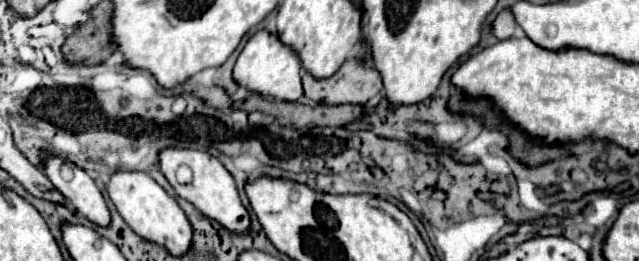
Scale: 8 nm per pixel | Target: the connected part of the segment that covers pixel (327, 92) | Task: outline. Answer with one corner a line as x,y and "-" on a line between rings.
361,57
347,59
341,65
341,69
327,79
317,79
305,69
301,71
301,79
305,95
315,103
327,103
327,105
339,105
339,103
363,105
383,89
379,71
365,67

